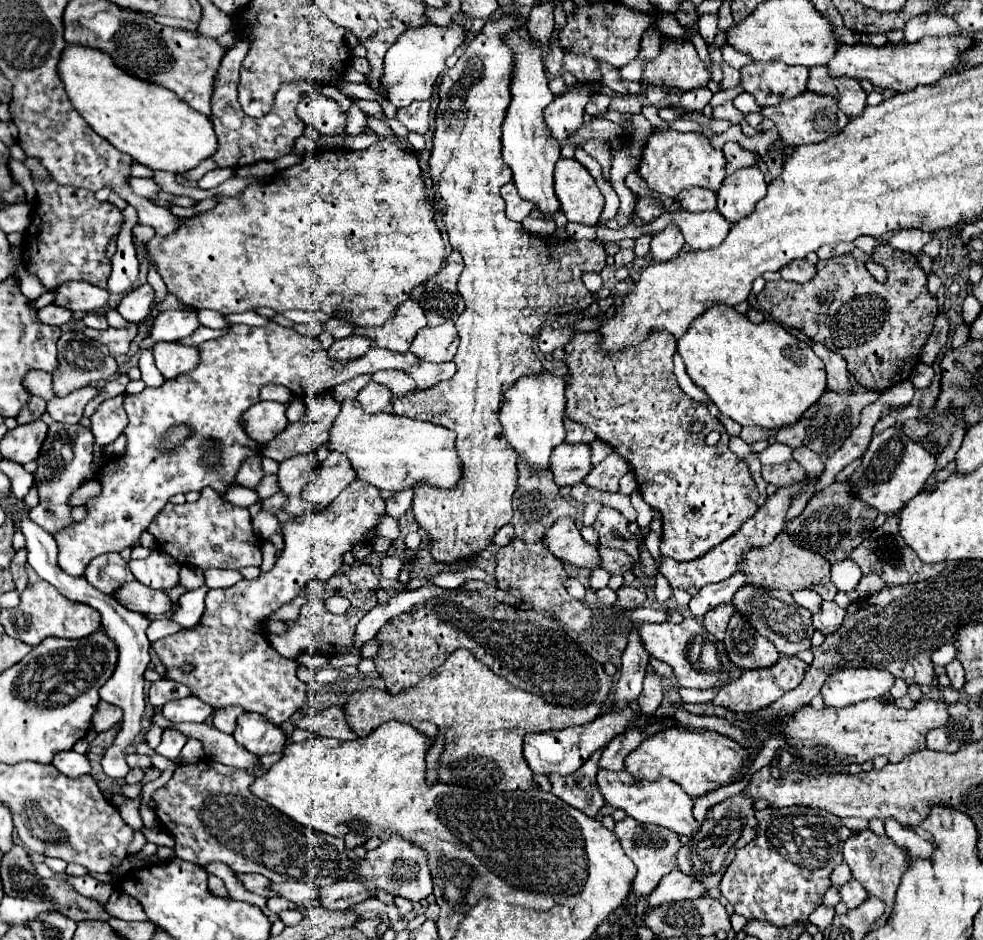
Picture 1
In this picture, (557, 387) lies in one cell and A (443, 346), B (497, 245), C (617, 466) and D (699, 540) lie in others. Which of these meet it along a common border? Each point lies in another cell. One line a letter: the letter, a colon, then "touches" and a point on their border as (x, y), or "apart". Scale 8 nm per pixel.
A: apart
B: touches (515, 382)
C: apart
D: touches (565, 397)

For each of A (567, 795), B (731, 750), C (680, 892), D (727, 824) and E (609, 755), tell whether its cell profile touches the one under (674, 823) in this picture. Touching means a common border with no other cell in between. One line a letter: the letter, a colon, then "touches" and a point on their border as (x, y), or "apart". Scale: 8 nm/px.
A: touches (598, 787)
B: touches (659, 778)
C: apart
D: touches (698, 831)
E: touches (611, 770)

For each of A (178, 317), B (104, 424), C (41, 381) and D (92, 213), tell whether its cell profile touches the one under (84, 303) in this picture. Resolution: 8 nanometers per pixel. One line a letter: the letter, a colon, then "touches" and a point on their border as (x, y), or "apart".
A: apart
B: apart
C: apart
D: touches (81, 281)

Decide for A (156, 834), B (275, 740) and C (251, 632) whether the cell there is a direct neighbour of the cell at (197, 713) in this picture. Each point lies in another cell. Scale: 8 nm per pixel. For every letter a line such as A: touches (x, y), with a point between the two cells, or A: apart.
A: apart
B: apart
C: touches (204, 701)

